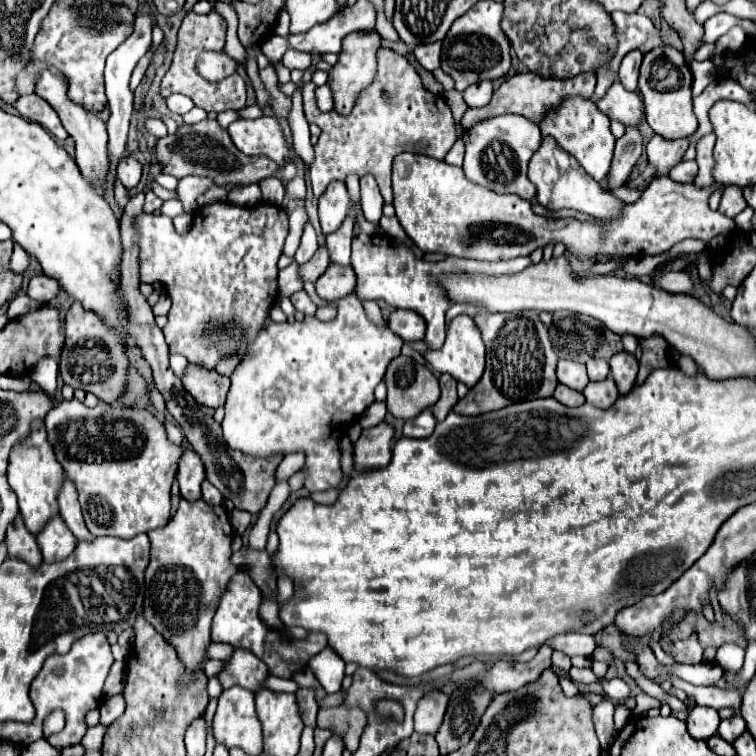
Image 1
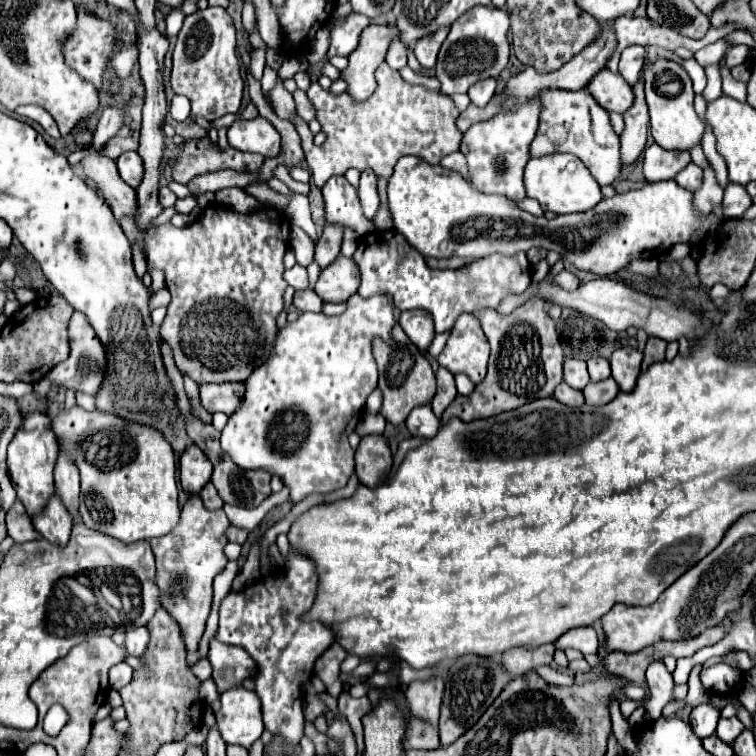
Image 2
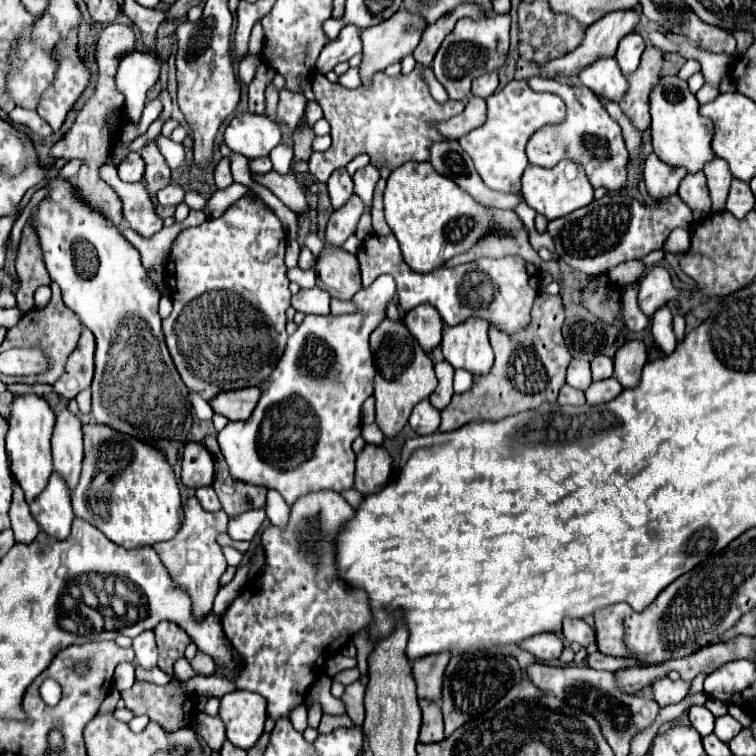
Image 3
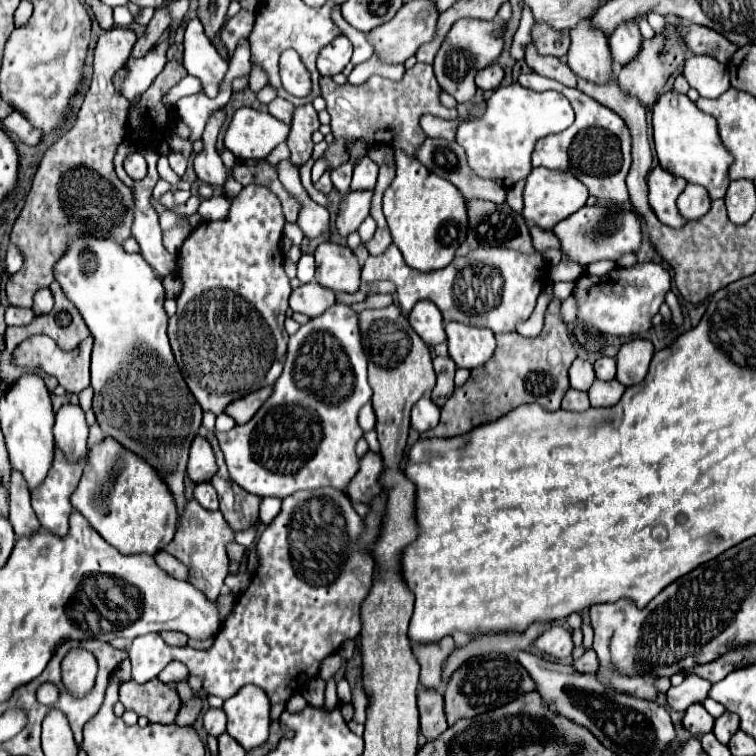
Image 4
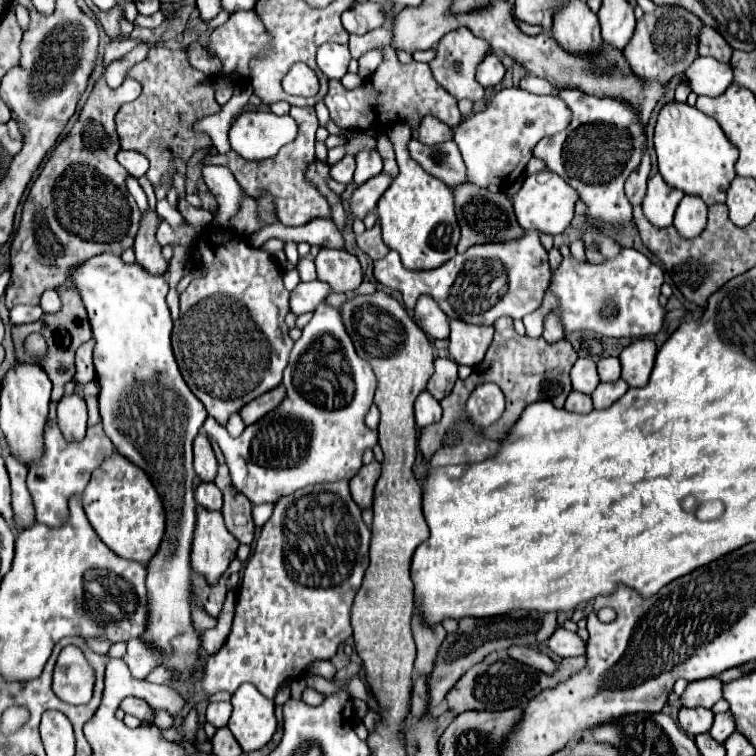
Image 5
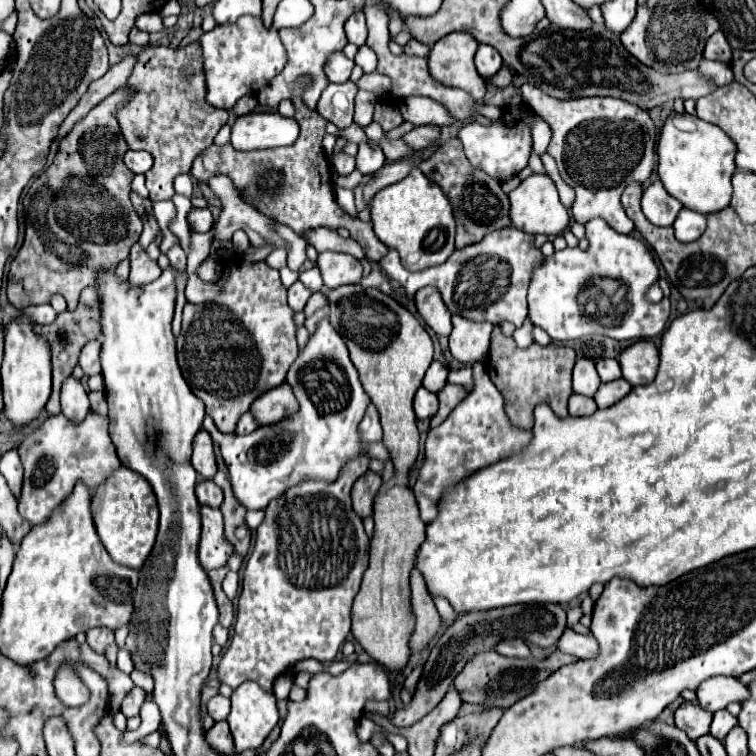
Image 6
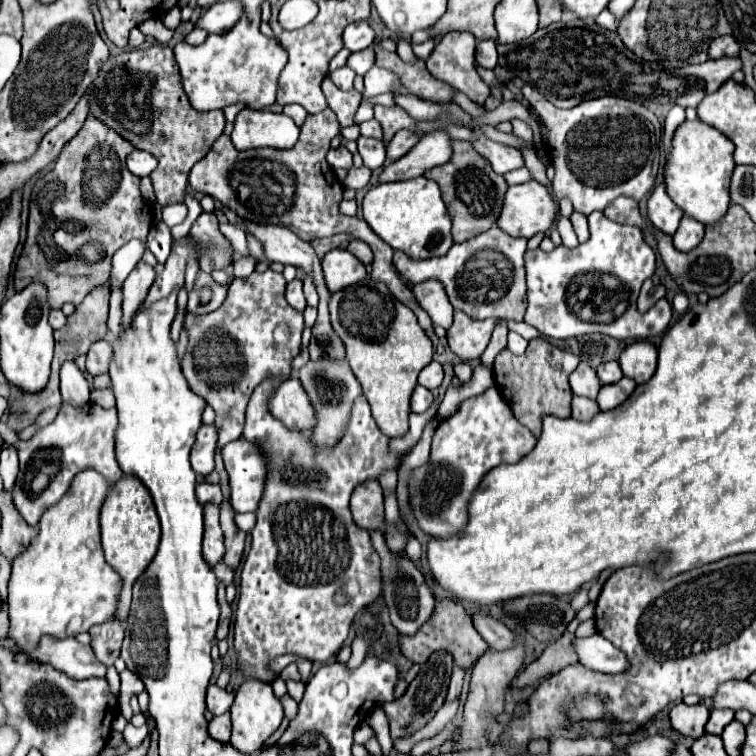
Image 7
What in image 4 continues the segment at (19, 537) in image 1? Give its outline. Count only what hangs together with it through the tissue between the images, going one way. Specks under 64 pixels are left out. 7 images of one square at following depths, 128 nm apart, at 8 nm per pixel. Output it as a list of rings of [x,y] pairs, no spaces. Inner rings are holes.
[[[12,472],[10,478],[10,516],[8,516],[16,536],[30,536],[40,528],[40,522],[30,506],[30,492],[26,480],[20,472]]]

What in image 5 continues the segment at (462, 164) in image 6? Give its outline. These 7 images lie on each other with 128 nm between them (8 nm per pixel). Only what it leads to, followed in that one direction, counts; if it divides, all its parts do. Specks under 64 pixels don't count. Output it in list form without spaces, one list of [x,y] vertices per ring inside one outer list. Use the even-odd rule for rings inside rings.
[[[466,182],[462,186],[454,188],[456,198],[456,216],[458,224],[462,228],[462,238],[458,242],[458,252],[466,252],[474,244],[488,244],[488,242],[504,242],[504,240],[518,240],[524,234],[524,228],[520,228],[512,202],[502,194],[492,194],[472,182]]]

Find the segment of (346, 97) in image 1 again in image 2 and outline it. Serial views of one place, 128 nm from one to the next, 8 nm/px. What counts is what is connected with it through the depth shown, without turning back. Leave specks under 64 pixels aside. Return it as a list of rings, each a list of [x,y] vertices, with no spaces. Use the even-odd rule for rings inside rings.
[[[370,24],[368,28],[364,28],[360,36],[360,44],[348,56],[348,66],[340,72],[342,80],[346,80],[348,84],[346,94],[350,94],[352,100],[362,102],[376,90],[374,72],[380,66],[380,62],[386,58],[390,40],[396,36],[398,30],[394,26]]]

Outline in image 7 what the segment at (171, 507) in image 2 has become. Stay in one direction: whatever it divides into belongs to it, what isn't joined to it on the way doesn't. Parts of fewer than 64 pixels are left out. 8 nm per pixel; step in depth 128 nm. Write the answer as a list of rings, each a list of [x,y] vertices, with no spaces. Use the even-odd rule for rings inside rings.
[[[122,476],[104,498],[100,508],[100,532],[106,562],[122,576],[123,586],[118,602],[118,616],[123,622],[127,619],[132,601],[132,587],[136,578],[144,572],[148,562],[158,550],[160,542],[160,522],[154,510],[152,496],[148,488],[136,476]]]

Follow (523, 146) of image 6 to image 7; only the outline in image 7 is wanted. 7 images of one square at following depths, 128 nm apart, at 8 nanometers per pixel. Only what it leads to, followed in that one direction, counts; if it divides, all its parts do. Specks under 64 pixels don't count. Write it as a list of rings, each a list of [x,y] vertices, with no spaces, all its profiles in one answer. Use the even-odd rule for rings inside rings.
[[[474,128],[474,136],[476,138],[472,140],[472,146],[476,148],[476,152],[480,156],[484,156],[490,162],[490,166],[496,174],[506,174],[510,170],[516,170],[516,168],[524,166],[522,152],[518,148],[504,146],[500,142],[490,140],[488,136],[484,136],[482,128]]]

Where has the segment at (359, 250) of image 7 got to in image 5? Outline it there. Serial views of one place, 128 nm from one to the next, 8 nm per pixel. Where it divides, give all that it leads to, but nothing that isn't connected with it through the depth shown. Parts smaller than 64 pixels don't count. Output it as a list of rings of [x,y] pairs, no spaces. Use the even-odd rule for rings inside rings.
[[[316,218],[296,228],[284,224],[272,224],[248,238],[254,246],[262,246],[270,238],[280,238],[284,242],[308,242],[310,246],[320,246],[320,248],[344,248],[344,238],[336,228],[336,224],[332,222],[332,218]]]

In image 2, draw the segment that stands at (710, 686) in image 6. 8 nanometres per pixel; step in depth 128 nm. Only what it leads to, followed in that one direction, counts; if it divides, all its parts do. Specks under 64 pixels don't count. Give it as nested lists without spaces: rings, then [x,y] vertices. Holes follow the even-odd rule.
[[[652,660],[648,670],[646,670],[646,680],[648,680],[648,690],[652,694],[650,702],[646,704],[648,716],[652,720],[656,720],[664,708],[664,704],[668,700],[672,700],[672,688],[674,688],[674,680],[672,674],[666,670],[662,660]]]

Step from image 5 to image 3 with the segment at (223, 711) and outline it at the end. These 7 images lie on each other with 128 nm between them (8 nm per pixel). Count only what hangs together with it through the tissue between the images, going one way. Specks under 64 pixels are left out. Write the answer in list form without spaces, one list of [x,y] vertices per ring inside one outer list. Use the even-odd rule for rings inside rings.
[[[198,714],[196,720],[196,734],[202,736],[206,740],[206,744],[214,750],[220,752],[224,740],[226,740],[226,732],[224,732],[224,724],[220,722],[218,716],[208,716],[208,714]]]

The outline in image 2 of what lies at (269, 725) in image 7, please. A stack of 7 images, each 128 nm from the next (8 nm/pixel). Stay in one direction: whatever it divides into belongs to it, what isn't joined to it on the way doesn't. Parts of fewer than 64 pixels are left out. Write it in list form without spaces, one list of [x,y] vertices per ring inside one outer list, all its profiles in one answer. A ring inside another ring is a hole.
[[[232,688],[220,696],[220,710],[216,712],[216,726],[226,744],[250,748],[264,732],[260,700],[256,692],[246,688]]]

